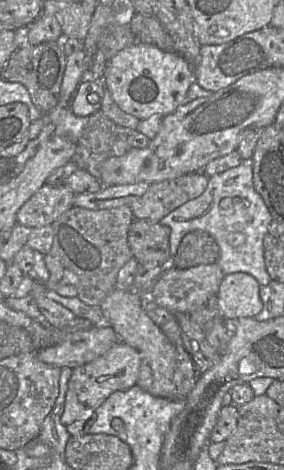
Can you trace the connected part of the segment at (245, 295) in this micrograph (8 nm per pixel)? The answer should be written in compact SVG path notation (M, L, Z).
M244 272L224 275L217 292L221 316L228 322L242 317L254 318L263 309L260 284Z

